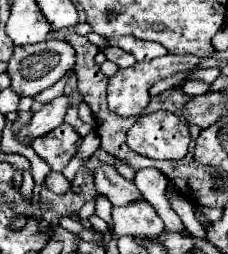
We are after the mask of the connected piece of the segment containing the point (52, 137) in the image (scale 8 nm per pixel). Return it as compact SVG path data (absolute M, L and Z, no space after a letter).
M62 123L60 127L56 127L54 131L50 131L48 135L42 135L40 139L32 141L32 149L58 173L64 171L64 167L68 165L68 161L74 157L76 153L76 141L78 141L78 133L72 125Z

